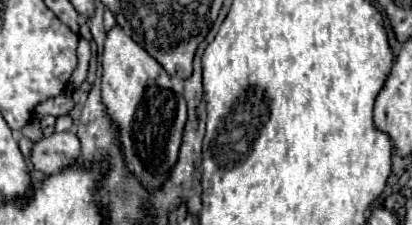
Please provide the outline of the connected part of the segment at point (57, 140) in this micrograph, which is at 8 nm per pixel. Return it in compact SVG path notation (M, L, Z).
M54 133L46 139L40 139L32 149L32 163L34 169L54 175L62 169L74 165L80 157L80 141L74 133Z

